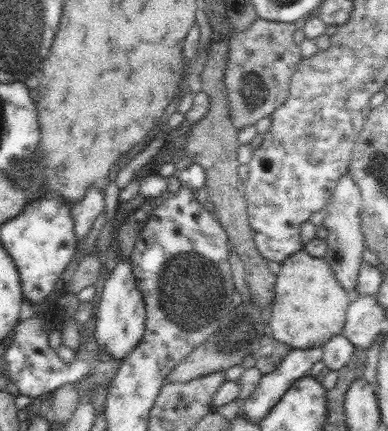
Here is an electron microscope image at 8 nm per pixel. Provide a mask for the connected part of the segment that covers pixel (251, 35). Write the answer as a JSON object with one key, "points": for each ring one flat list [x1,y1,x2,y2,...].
{"points":[[258,18,244,31,231,28,229,56,224,75,228,96,230,117,240,131,257,121,270,116,286,101,291,85,291,77,296,66,304,57,294,40,294,22,278,22]]}

